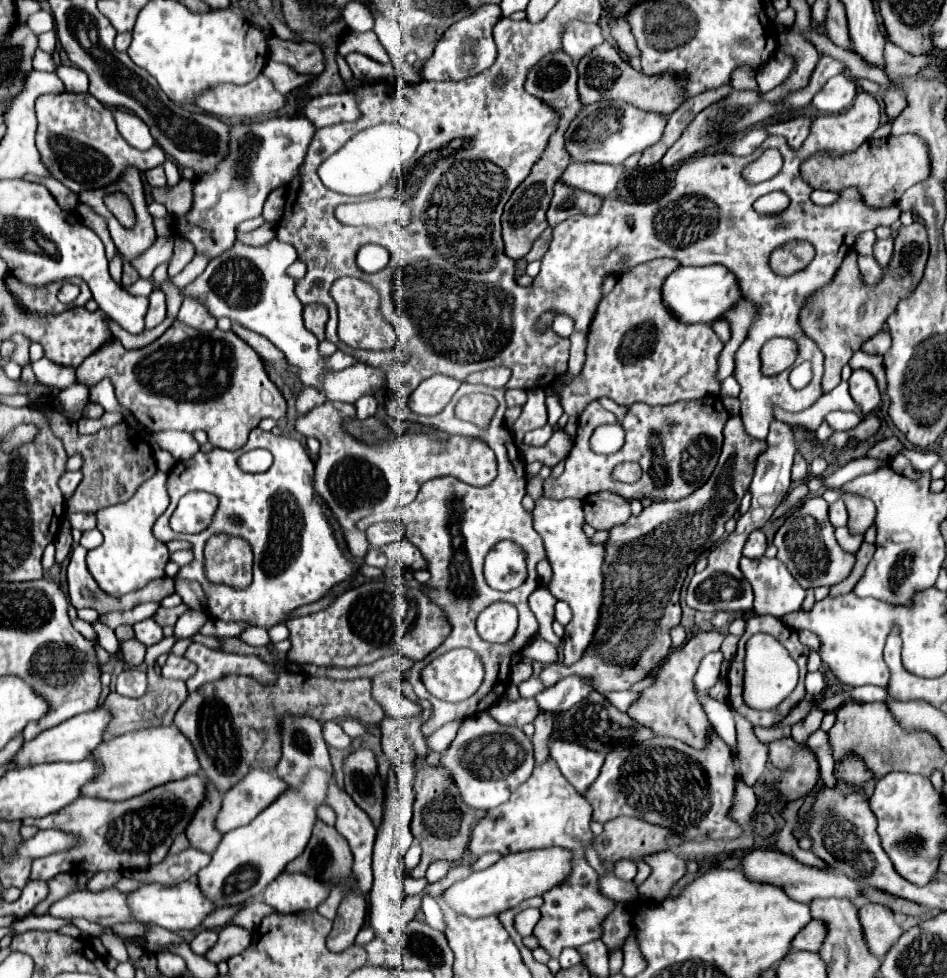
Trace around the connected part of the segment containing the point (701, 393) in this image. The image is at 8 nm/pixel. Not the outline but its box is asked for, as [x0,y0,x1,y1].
[554,260,724,417]

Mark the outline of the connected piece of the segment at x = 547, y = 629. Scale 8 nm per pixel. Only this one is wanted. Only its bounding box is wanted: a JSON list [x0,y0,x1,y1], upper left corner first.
[530,586,560,648]

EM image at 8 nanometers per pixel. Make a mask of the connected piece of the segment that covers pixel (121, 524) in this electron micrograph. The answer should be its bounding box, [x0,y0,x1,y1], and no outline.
[88,470,170,596]

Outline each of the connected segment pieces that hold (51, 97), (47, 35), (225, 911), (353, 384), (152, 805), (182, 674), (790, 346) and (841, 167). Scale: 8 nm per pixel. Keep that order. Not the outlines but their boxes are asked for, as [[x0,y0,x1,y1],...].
[[36,94,166,194],[38,30,56,54],[202,906,240,928],[316,364,384,404],[22,774,206,880],[162,656,196,680],[762,338,797,374],[800,136,928,208]]

